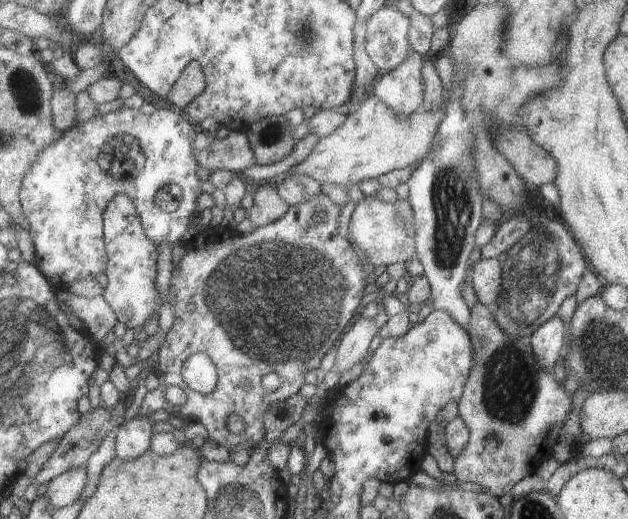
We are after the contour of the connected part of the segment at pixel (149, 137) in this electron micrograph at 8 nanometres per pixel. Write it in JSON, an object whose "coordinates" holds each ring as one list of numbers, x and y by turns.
{"coordinates":[[122,108,121,110,109,113,108,115,96,114,96,116,86,122,76,124,72,129,64,133,56,143,50,144,37,158,37,162,32,166,28,175,24,178,23,188,21,189,21,202,23,213,30,225,30,233,35,241,36,253,39,257,36,265,42,270,42,273,51,281,57,289,66,289,75,281,84,278,96,277,98,273,105,273,108,265,107,241,105,240,105,211,107,205,116,196,130,196,136,203,137,210,141,215,145,232,157,243,174,245,178,241,187,241,192,237,192,215,195,213,198,196,202,193,200,189,200,179,198,179,198,168,201,167,195,158,195,137,198,136,199,126,190,121,189,117,179,109,159,109,153,114,146,115,136,108]]}

